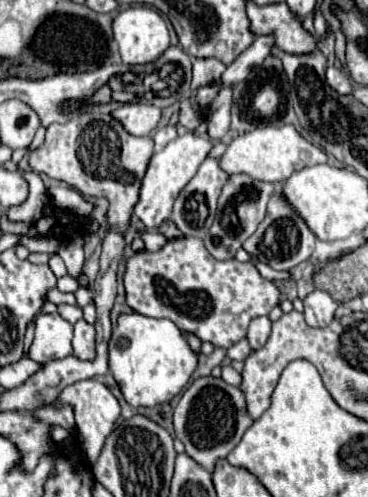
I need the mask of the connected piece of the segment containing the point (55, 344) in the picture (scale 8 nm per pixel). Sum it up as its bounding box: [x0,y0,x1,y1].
[29,313,73,363]

